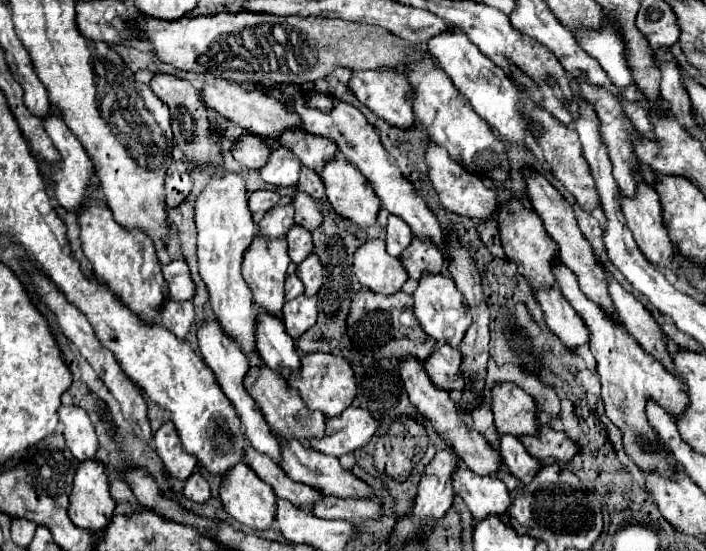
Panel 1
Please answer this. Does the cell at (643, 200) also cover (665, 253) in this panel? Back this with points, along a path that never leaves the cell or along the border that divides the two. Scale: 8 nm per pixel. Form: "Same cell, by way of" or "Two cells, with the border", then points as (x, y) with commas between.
Same cell, by way of (649, 232)

